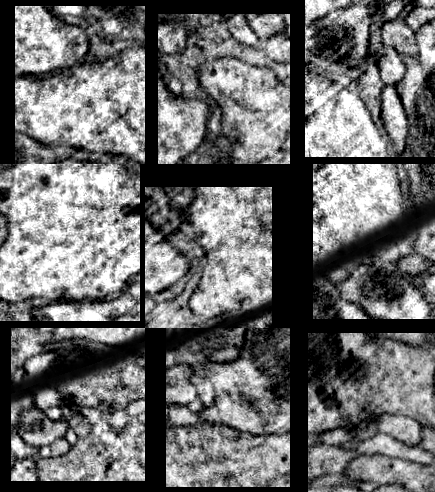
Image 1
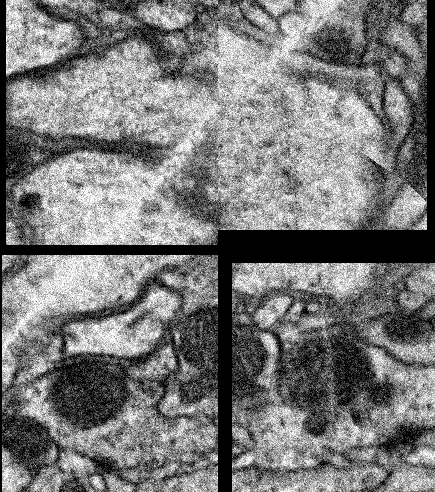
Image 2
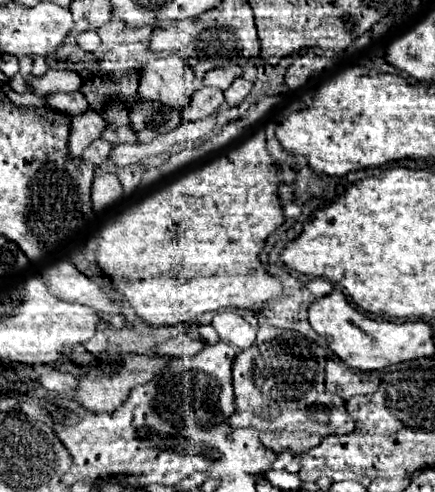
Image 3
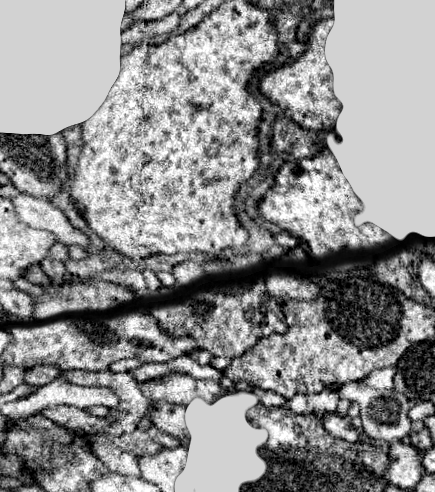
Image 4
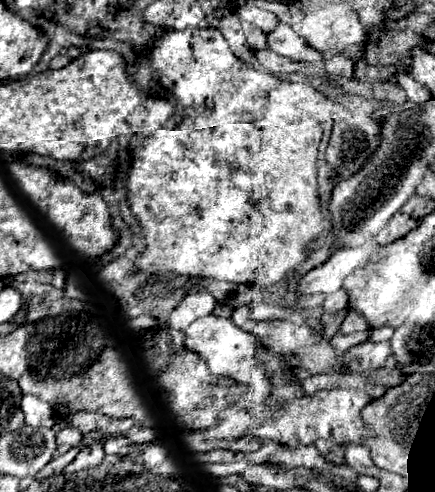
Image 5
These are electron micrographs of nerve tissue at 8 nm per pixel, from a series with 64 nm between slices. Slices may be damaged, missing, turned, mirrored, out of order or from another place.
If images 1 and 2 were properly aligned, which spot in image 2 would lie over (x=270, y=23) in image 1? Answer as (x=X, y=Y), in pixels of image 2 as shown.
(x=281, y=0)

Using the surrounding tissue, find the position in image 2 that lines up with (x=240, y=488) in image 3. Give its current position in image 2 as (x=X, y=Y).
(x=293, y=461)

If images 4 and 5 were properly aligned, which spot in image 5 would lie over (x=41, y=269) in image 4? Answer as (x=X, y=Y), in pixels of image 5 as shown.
(x=350, y=317)

